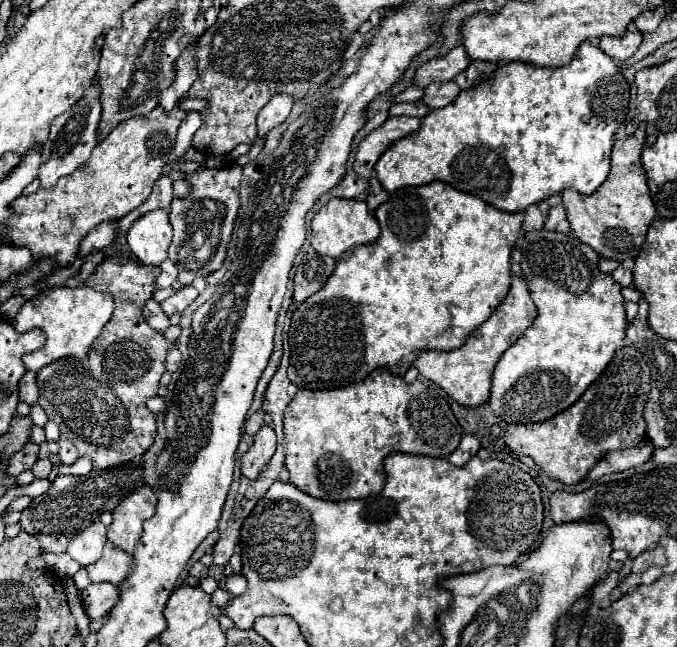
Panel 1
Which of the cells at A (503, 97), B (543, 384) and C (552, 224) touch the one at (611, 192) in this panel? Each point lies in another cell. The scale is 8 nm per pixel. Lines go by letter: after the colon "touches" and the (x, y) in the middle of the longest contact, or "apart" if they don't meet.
A: touches (601, 183)
B: touches (585, 243)
C: touches (567, 217)

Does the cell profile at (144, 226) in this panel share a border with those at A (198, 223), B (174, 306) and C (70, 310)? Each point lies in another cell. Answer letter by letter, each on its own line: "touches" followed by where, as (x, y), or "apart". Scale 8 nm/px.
A: touches (172, 233)
B: apart
C: apart

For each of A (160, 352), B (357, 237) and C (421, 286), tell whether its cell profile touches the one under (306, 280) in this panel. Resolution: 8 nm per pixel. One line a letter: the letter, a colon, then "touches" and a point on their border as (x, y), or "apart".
A: apart
B: touches (324, 255)
C: touches (323, 285)

